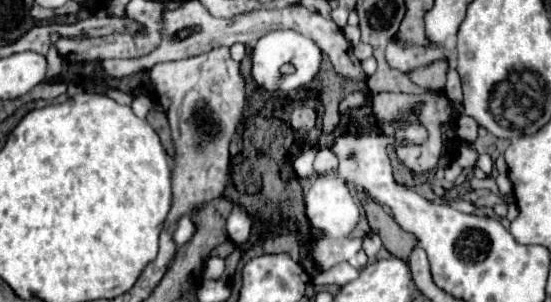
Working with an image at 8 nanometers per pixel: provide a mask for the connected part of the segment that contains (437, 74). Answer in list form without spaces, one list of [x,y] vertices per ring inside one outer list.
[[[443,57],[429,65],[409,71],[409,79],[419,87],[427,87],[431,91],[441,91],[447,81],[447,69],[449,69],[449,65],[447,65],[447,59]]]

